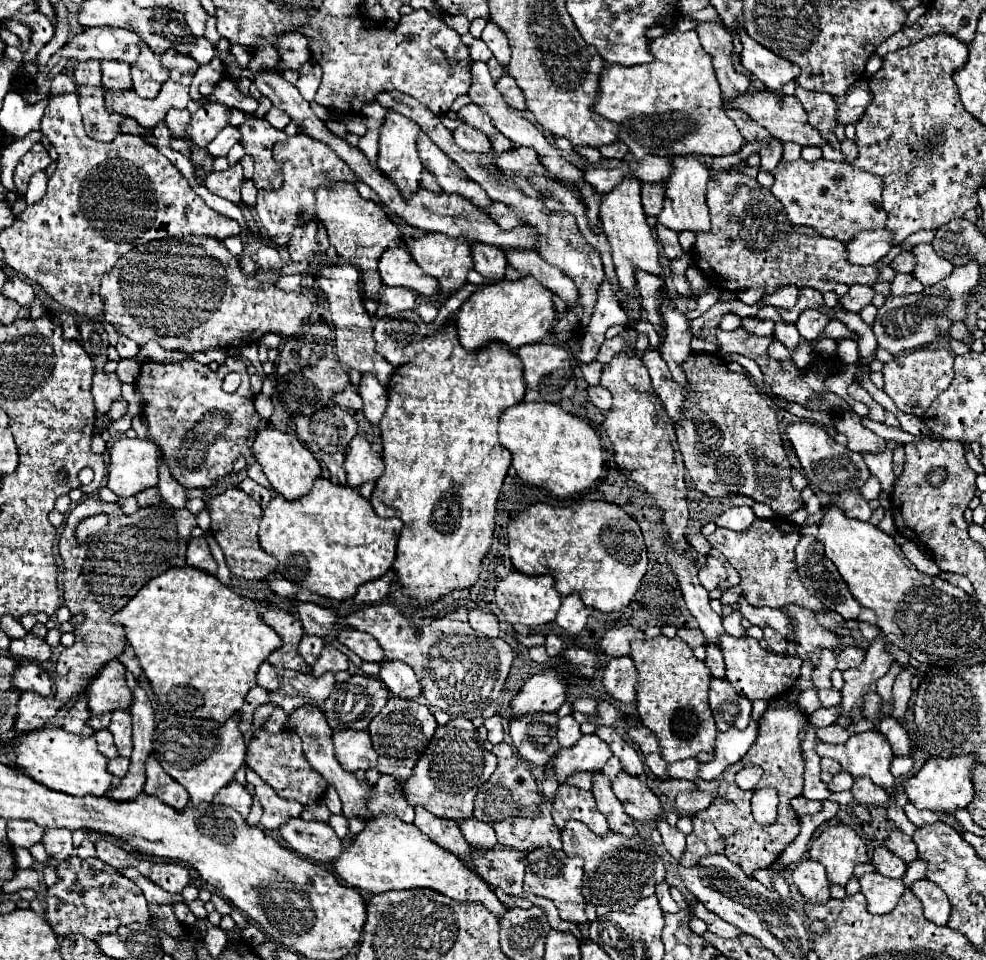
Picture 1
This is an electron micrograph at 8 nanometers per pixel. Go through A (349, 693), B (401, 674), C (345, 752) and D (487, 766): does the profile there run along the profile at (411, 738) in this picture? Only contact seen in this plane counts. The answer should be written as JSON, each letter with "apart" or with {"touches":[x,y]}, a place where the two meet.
{"A":{"touches":[378,713]},"B":{"touches":[402,698]},"C":{"touches":[373,747]},"D":{"touches":[421,754]}}

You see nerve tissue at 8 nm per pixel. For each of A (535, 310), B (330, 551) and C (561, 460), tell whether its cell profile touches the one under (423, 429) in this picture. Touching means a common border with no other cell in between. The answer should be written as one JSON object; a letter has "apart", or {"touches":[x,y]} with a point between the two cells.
{"A":{"touches":[481,348]},"B":{"touches":[397,540]},"C":{"touches":[497,432]}}

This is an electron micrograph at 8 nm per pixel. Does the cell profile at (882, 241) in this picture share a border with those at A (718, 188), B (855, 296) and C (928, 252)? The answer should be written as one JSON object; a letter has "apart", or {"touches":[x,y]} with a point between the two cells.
{"A":{"touches":[852,263]},"B":"apart","C":"apart"}

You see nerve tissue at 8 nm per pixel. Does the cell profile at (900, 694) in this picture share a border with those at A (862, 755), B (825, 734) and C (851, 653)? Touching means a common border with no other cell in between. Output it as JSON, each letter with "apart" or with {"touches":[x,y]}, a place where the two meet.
{"A":"apart","B":"apart","C":"apart"}

